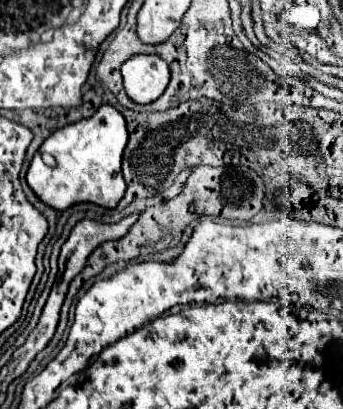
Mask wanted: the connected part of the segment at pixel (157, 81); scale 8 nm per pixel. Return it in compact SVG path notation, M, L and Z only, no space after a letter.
M135 54L121 66L123 86L137 104L157 100L169 84L169 66L157 54Z

